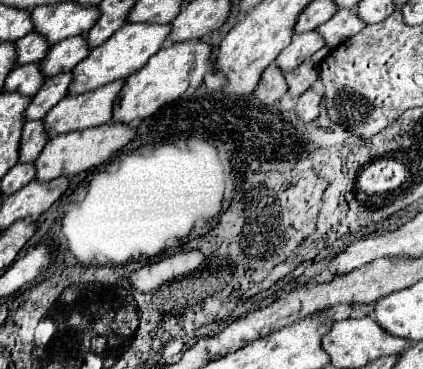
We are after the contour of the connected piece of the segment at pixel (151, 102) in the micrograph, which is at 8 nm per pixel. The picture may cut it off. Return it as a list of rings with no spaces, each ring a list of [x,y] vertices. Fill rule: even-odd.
[[[205,41],[173,43],[165,49],[161,49],[161,53],[153,55],[143,69],[139,69],[133,77],[127,77],[127,83],[123,85],[123,89],[115,101],[113,121],[137,123],[137,121],[149,117],[153,111],[157,111],[165,103],[179,99],[189,87],[197,89],[203,83],[205,73],[209,73],[209,71],[215,71],[215,63],[211,61],[211,45]]]

